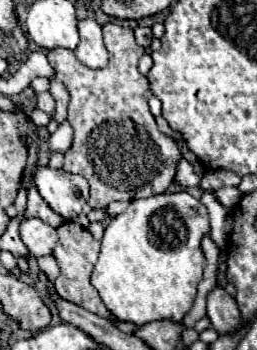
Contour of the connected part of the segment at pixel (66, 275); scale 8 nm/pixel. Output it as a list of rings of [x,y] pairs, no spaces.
[[[63,223],[63,225],[57,227],[57,233],[59,233],[59,243],[57,243],[55,251],[53,251],[53,257],[57,259],[59,269],[61,269],[61,275],[55,281],[57,295],[71,301],[71,303],[75,303],[75,305],[79,305],[79,307],[83,307],[83,309],[87,309],[87,311],[91,311],[91,313],[95,313],[95,315],[99,315],[99,317],[105,317],[105,319],[113,317],[107,311],[107,307],[103,305],[103,301],[99,299],[97,289],[89,281],[91,271],[93,271],[93,267],[97,263],[99,241],[95,241],[93,235],[85,227],[81,227],[79,223]]]

